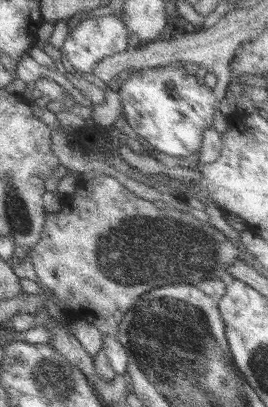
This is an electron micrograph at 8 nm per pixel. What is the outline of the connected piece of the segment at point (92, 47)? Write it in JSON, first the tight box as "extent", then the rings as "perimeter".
{"extent":[60,16,127,78],"perimeter":[[[117,16],[87,17],[69,29],[60,52],[65,55],[73,70],[89,78],[90,70],[103,58],[127,49],[127,31]]]}

